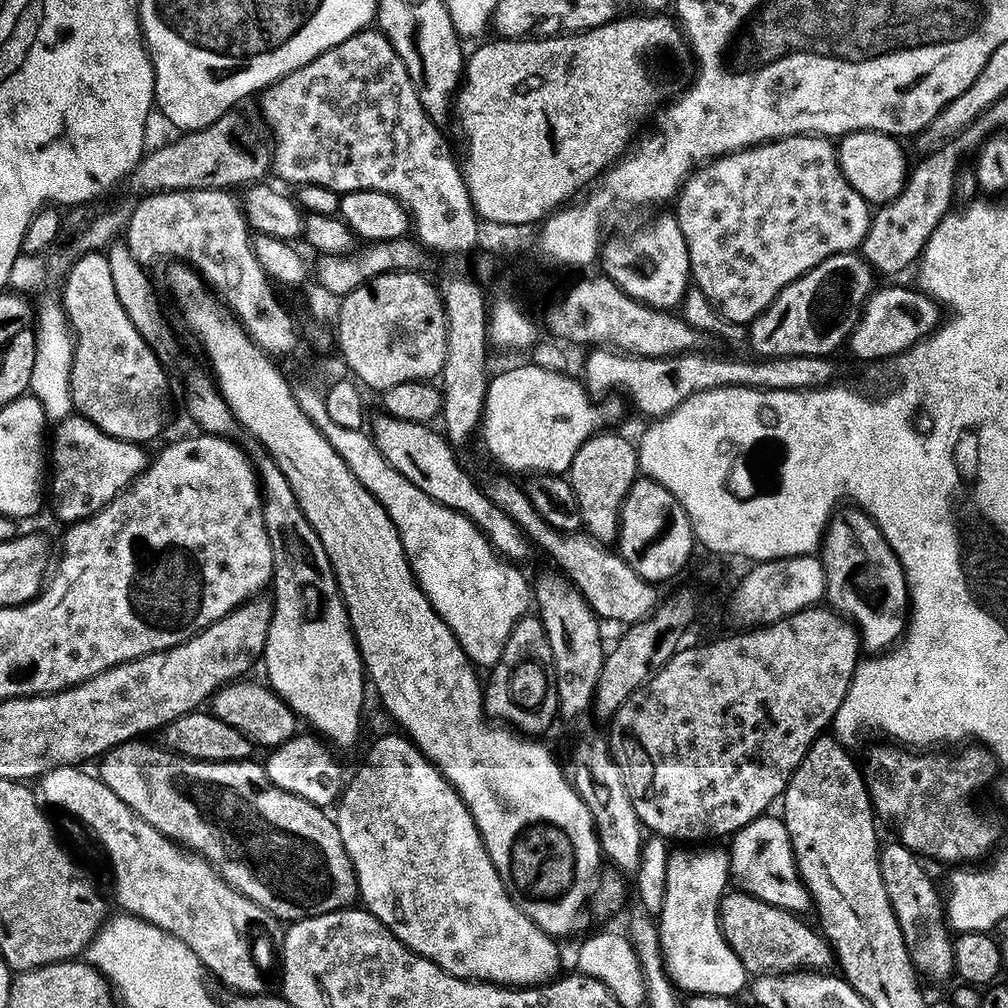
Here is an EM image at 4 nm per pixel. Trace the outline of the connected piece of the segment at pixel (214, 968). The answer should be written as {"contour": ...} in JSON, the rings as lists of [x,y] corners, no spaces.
{"contour":[[[73,766],[46,773],[39,777],[38,796],[45,805],[53,804],[69,812],[74,819],[81,820],[96,835],[97,842],[104,847],[112,863],[119,911],[137,916],[190,946],[205,969],[229,988],[229,993],[265,995],[264,976],[252,953],[252,931],[261,928],[266,935],[274,935],[278,924],[276,917],[230,887],[204,857],[167,840],[150,826],[150,822],[134,814],[110,786],[101,782],[99,775],[92,773],[91,776],[84,770]]]}

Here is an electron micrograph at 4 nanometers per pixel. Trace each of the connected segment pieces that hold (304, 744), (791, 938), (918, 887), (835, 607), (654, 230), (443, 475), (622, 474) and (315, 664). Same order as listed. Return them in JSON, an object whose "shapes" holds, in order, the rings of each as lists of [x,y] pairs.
{"shapes":[[[[297,735],[295,739],[275,749],[269,755],[269,760],[266,760],[265,768],[268,777],[279,789],[305,798],[312,805],[326,810],[339,801],[346,786],[346,776],[343,776],[341,766],[330,752],[332,750],[319,737],[307,735]]],[[[741,890],[729,891],[720,906],[720,924],[726,942],[748,973],[756,976],[833,967],[832,946],[816,928],[803,922],[799,915],[768,905]]],[[[899,842],[885,843],[880,849],[882,880],[886,894],[892,903],[894,914],[901,924],[906,946],[916,966],[916,970],[925,981],[948,980],[957,975],[955,964],[954,936],[942,919],[942,894],[936,890],[936,884],[928,877],[923,868],[921,857]]],[[[844,506],[833,515],[818,553],[826,570],[827,607],[856,625],[863,647],[884,654],[904,639],[910,619],[908,579],[882,530],[855,506]]],[[[675,215],[660,216],[653,224],[632,232],[629,236],[616,236],[607,241],[602,248],[603,275],[612,280],[630,298],[642,302],[651,308],[661,308],[664,312],[679,309],[679,304],[688,296],[688,284],[693,283],[690,266],[690,250],[686,246],[686,234],[682,234],[682,226]]],[[[380,414],[380,417],[373,422],[372,428],[370,424],[370,435],[376,441],[382,458],[389,462],[396,471],[400,472],[404,478],[408,478],[416,488],[422,490],[424,494],[430,496],[430,498],[439,504],[460,512],[475,523],[482,533],[488,536],[491,545],[493,545],[502,558],[516,564],[522,564],[522,561],[529,556],[530,550],[532,551],[532,546],[527,536],[497,504],[489,499],[487,493],[482,488],[481,490],[478,488],[473,478],[464,472],[456,458],[457,449],[449,444],[439,431],[436,433],[434,429],[435,427],[426,424],[415,424],[414,422],[399,420],[397,416]]],[[[605,430],[591,436],[578,450],[572,463],[570,483],[577,498],[583,531],[592,539],[605,546],[617,543],[620,535],[620,515],[626,502],[626,494],[636,484],[640,471],[640,454],[635,443],[632,444],[616,430]]],[[[259,446],[253,449],[250,452],[252,467],[256,469],[260,482],[260,495],[264,497],[266,532],[270,534],[270,546],[274,550],[272,584],[276,588],[276,596],[274,595],[270,634],[262,657],[262,664],[268,667],[267,683],[277,696],[292,707],[292,711],[303,723],[305,720],[313,728],[309,728],[313,733],[319,734],[329,745],[352,748],[359,742],[360,727],[364,724],[366,673],[364,659],[356,646],[356,637],[352,635],[352,623],[348,621],[348,608],[340,597],[340,587],[332,569],[330,554],[326,554],[326,546],[322,546],[318,530],[314,530],[306,514],[302,514],[302,506],[298,506],[298,498],[294,498],[290,482],[286,482],[272,456]]]]}

